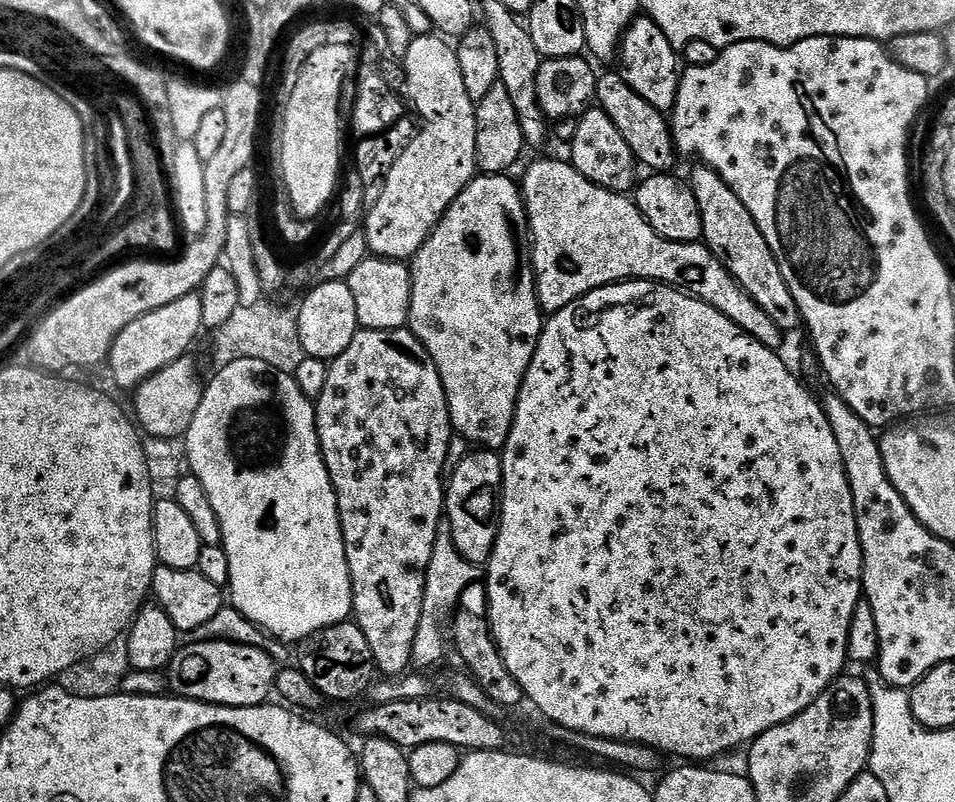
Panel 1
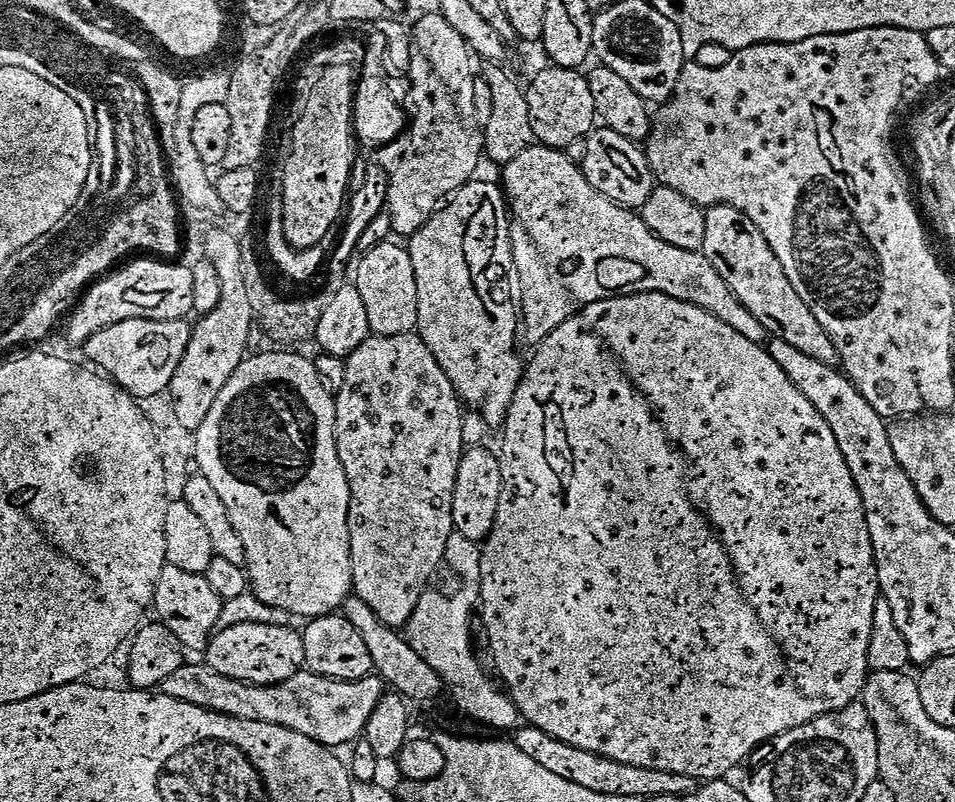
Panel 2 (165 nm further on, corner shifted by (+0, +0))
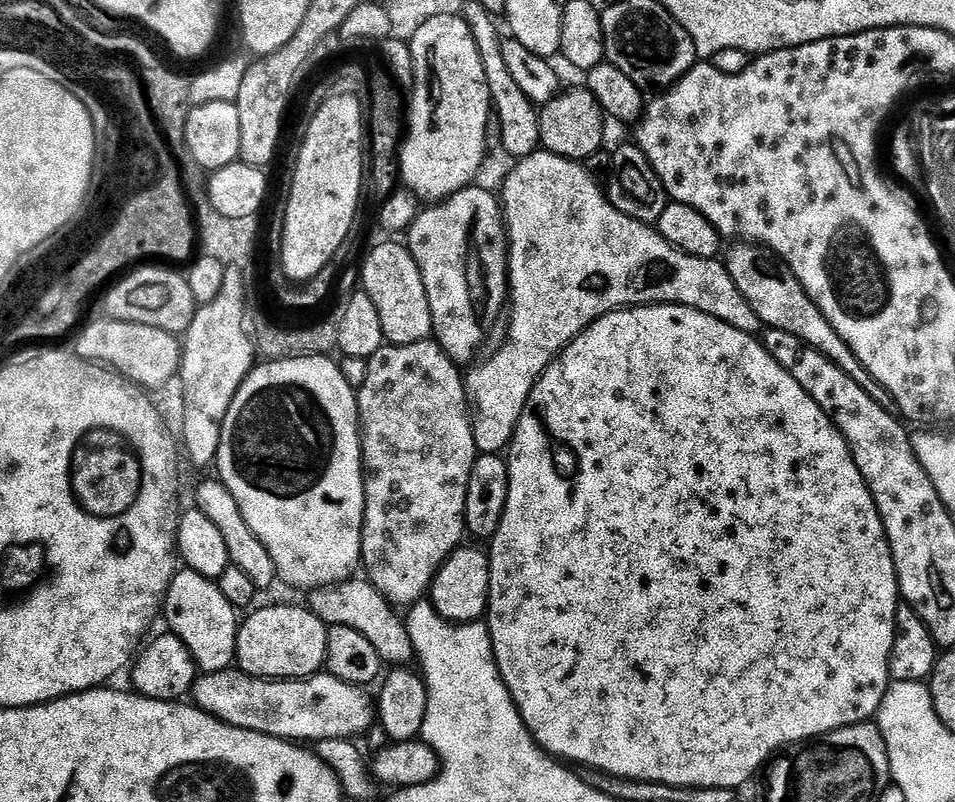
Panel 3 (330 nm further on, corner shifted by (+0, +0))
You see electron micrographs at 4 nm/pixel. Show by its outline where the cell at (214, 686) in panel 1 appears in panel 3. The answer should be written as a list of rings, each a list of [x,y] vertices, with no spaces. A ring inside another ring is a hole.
[[[272,604],[269,608],[257,607],[240,620],[236,635],[236,664],[246,675],[264,680],[304,680],[315,676],[325,667],[326,646],[328,645],[329,625],[318,618],[307,606],[296,604]]]

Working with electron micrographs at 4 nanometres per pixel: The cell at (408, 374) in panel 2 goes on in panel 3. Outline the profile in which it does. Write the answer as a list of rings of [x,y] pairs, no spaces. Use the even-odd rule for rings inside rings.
[[[429,338],[413,344],[388,344],[380,348],[378,354],[374,354],[367,361],[370,366],[370,374],[366,374],[366,382],[362,382],[362,386],[356,393],[360,410],[360,436],[364,447],[364,471],[366,473],[364,482],[366,506],[364,507],[364,529],[362,530],[360,559],[363,571],[368,571],[365,572],[366,579],[388,599],[389,604],[411,606],[425,599],[426,593],[434,584],[432,575],[435,577],[439,573],[445,560],[449,559],[462,544],[460,539],[464,536],[464,528],[466,529],[468,510],[468,484],[472,481],[472,471],[478,455],[474,442],[474,430],[472,429],[470,401],[468,390],[464,387],[464,376],[461,369],[441,350],[435,339]]]

